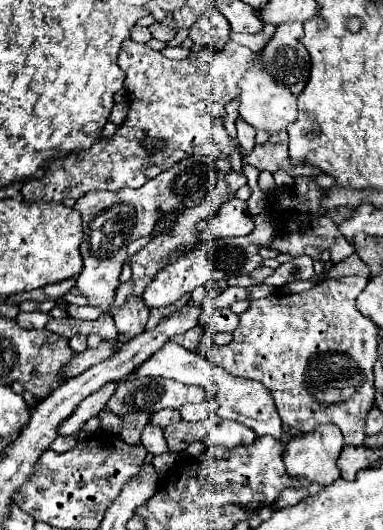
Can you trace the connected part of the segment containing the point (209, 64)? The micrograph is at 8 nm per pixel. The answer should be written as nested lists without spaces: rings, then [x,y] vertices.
[[[126,39],[120,45],[118,65],[126,73],[126,91],[128,91],[128,115],[124,123],[118,127],[114,137],[100,139],[86,151],[72,151],[64,157],[54,159],[42,177],[32,177],[24,181],[22,197],[26,201],[46,201],[46,203],[60,203],[64,199],[80,199],[88,191],[94,189],[122,189],[122,187],[142,187],[146,181],[156,177],[158,173],[170,169],[180,159],[190,155],[208,155],[212,159],[228,157],[236,147],[226,135],[222,118],[224,105],[230,103],[238,95],[238,81],[246,73],[248,65],[252,63],[254,51],[242,47],[234,41],[228,41],[222,49],[204,47],[200,53],[190,53],[182,61],[172,61],[158,51],[152,51],[148,45],[136,43]]]

